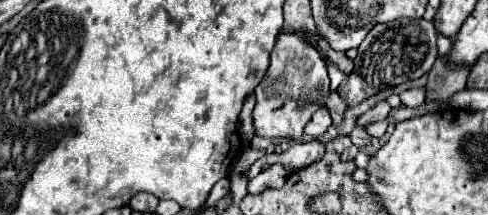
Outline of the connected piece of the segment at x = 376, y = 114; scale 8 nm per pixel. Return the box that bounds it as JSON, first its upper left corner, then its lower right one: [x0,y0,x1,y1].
[358,101,392,127]

